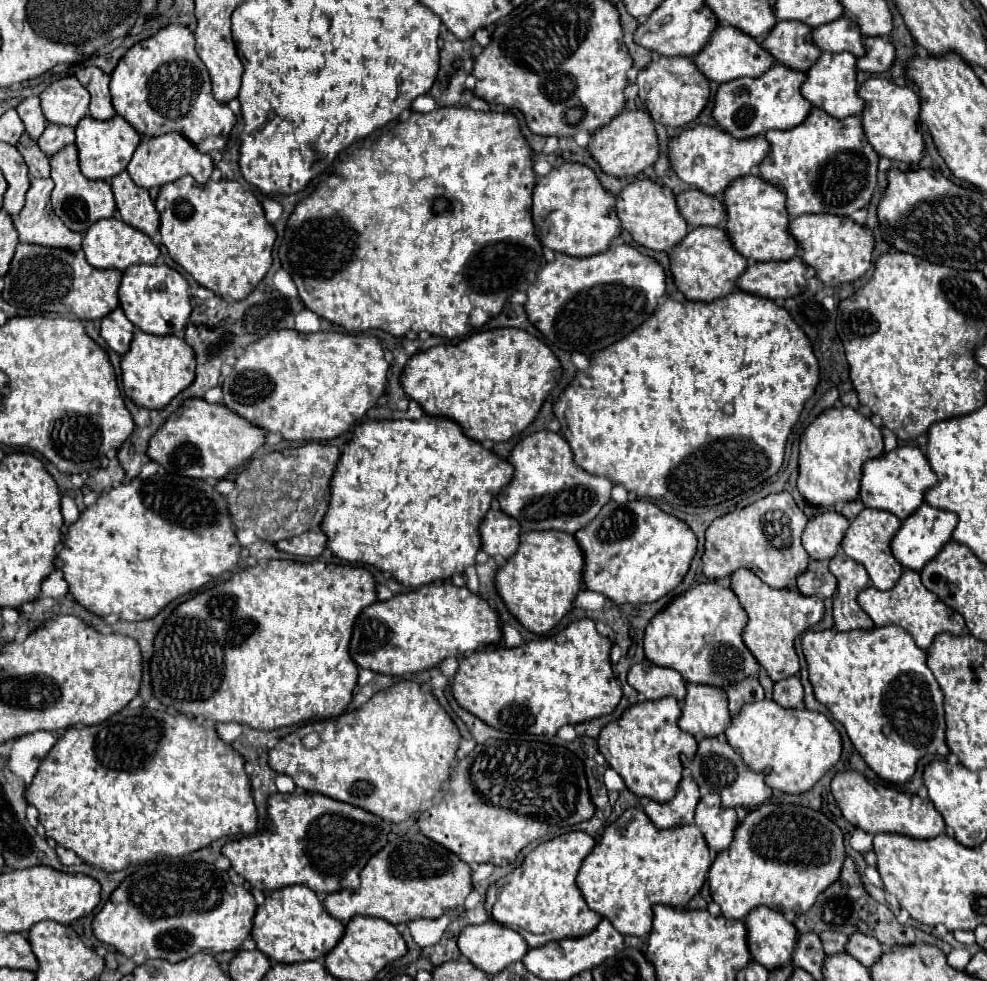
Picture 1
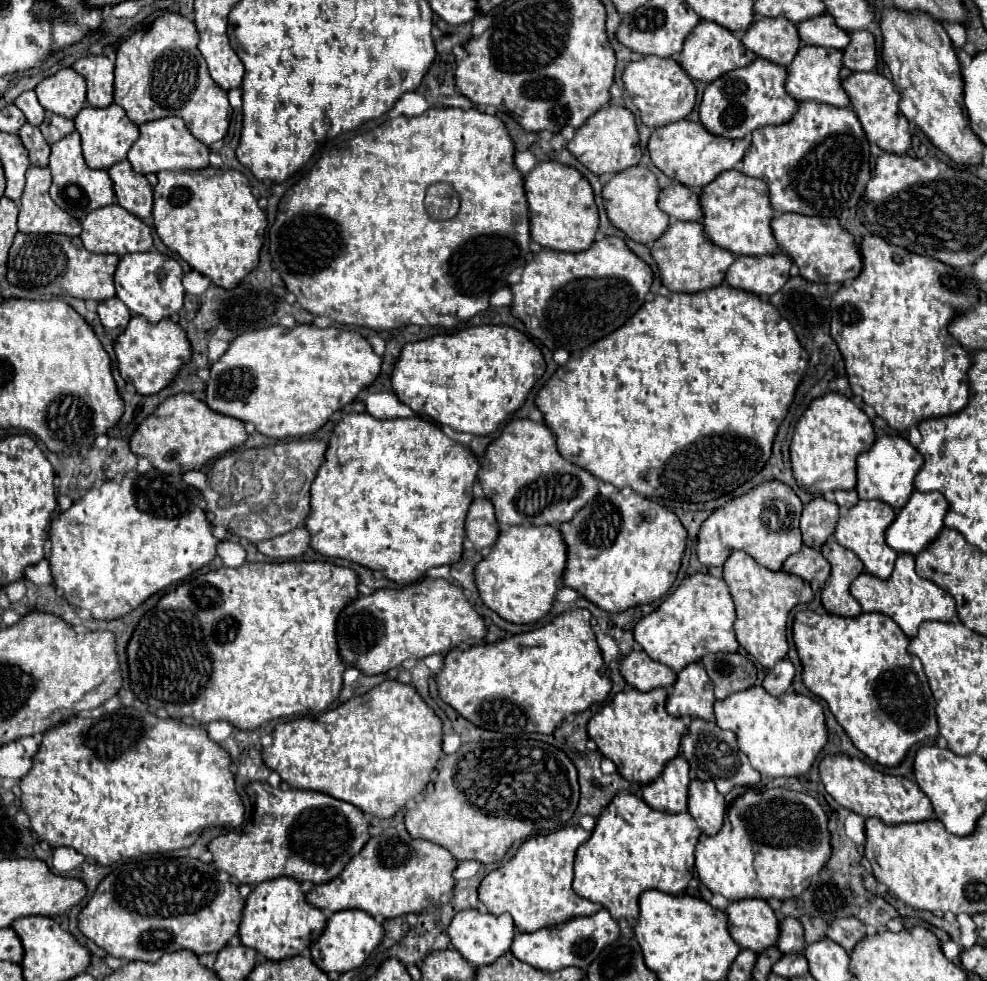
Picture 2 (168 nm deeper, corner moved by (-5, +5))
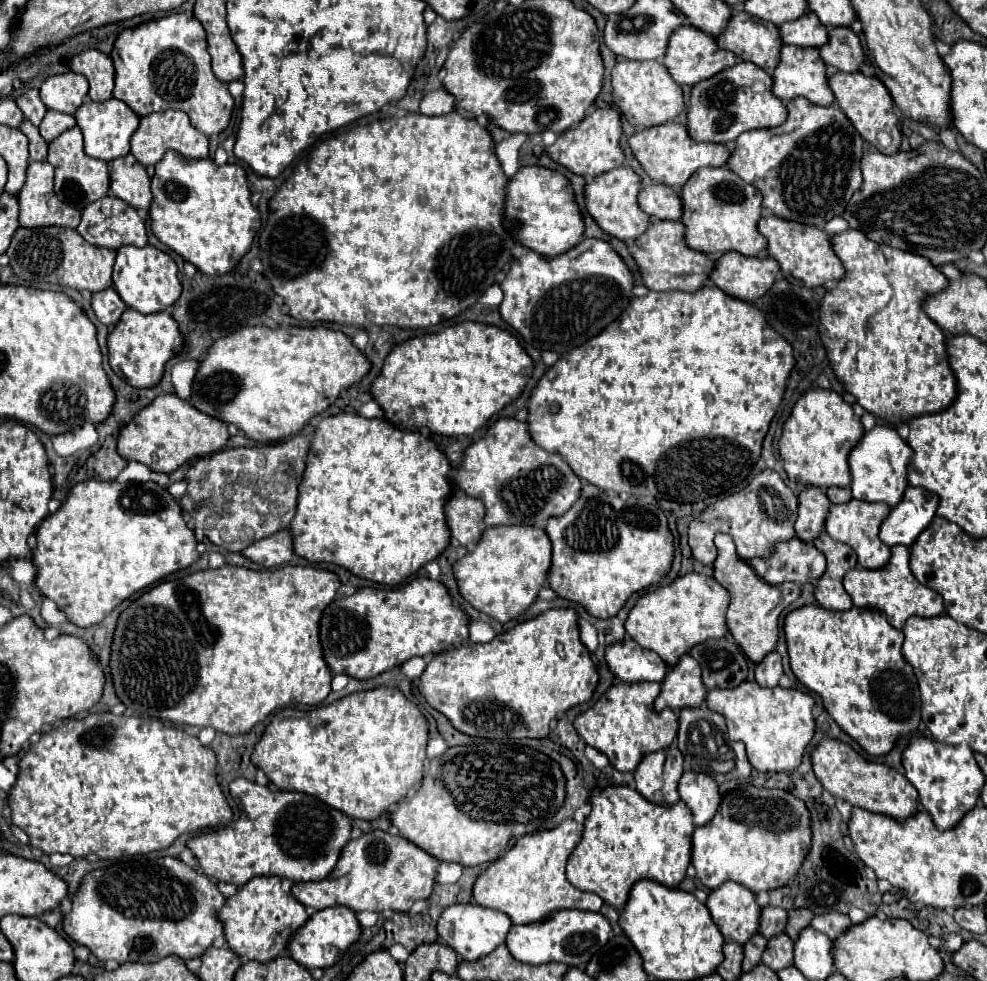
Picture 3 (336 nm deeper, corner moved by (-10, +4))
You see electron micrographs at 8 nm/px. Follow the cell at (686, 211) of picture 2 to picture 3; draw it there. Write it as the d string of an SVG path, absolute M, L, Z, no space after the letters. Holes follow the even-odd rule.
M651 184L651 186L641 188L637 202L639 202L639 208L651 218L657 218L657 220L679 220L681 218L679 192L669 186Z

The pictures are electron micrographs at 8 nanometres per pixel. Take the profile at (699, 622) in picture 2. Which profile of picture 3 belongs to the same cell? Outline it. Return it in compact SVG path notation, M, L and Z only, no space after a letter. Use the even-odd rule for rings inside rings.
M689 572L675 578L671 584L643 594L629 610L625 620L627 634L647 650L653 650L673 666L681 654L689 652L689 646L705 642L705 638L723 638L725 630L725 606L729 606L729 592L711 576Z

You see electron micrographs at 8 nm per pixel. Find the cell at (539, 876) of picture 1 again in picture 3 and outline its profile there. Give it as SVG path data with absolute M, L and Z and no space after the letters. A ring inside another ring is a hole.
M569 818L551 830L523 836L509 852L505 852L477 876L473 884L473 900L479 906L505 912L513 924L541 922L549 916L549 912L563 908L599 910L603 900L597 894L581 892L565 878L567 856L577 846L581 832L583 824Z

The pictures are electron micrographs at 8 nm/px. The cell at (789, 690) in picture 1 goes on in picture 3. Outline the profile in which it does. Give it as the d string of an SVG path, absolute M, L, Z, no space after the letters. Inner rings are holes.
M769 652L767 658L761 664L755 664L753 668L755 680L761 686L773 688L779 684L779 678L783 676L783 668L781 668L781 656L777 652Z

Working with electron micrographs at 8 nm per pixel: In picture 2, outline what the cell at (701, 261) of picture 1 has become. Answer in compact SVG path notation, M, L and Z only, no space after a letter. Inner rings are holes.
M672 221L664 237L656 241L652 247L652 257L658 263L662 283L670 291L682 291L682 293L696 293L704 289L718 287L726 281L728 267L736 261L736 257L718 245L714 245L700 223L686 223L686 221Z

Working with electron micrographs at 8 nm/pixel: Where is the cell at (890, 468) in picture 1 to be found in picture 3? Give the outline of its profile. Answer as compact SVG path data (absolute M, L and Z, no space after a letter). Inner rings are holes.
M877 424L873 430L865 432L859 444L849 452L853 498L867 502L885 502L889 506L901 502L907 488L905 470L909 464L909 456L913 456L913 450L909 450L909 444L897 434L893 426Z

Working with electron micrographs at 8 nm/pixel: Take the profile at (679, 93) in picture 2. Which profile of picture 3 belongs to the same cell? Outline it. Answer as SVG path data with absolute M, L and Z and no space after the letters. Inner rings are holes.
M621 60L611 70L611 98L613 104L621 110L621 114L629 120L633 126L651 128L657 124L665 124L673 120L683 110L683 92L681 86L669 78L669 72L665 66L657 60Z

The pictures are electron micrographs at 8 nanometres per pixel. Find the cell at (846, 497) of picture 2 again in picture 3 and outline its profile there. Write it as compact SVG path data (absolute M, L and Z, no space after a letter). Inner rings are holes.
M829 488L829 490L827 490L827 498L829 498L833 504L849 502L849 500L851 500L851 490L849 490L849 488Z

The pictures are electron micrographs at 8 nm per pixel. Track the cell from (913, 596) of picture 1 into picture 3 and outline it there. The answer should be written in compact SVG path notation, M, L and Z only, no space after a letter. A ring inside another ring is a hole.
M891 546L891 558L883 568L849 570L843 576L843 586L853 600L853 606L881 610L893 628L903 628L905 620L911 616L931 618L931 616L937 616L943 612L941 596L935 594L933 590L927 590L913 578L911 570L909 570L909 548L905 548L905 546Z

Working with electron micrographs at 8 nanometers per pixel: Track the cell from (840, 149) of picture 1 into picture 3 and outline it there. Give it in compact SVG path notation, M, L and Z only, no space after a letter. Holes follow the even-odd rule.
M795 98L785 108L787 118L783 124L739 134L727 166L761 192L763 210L823 228L831 218L843 214L851 194L863 182L859 160L865 142L835 106L817 106L807 98Z

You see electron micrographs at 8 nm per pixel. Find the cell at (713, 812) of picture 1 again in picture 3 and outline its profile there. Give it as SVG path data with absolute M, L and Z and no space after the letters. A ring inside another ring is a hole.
M693 770L683 772L677 792L679 792L679 798L693 812L695 826L703 826L705 822L709 822L709 818L713 818L721 802L717 782L713 782L713 778L709 778L707 774L699 774Z

